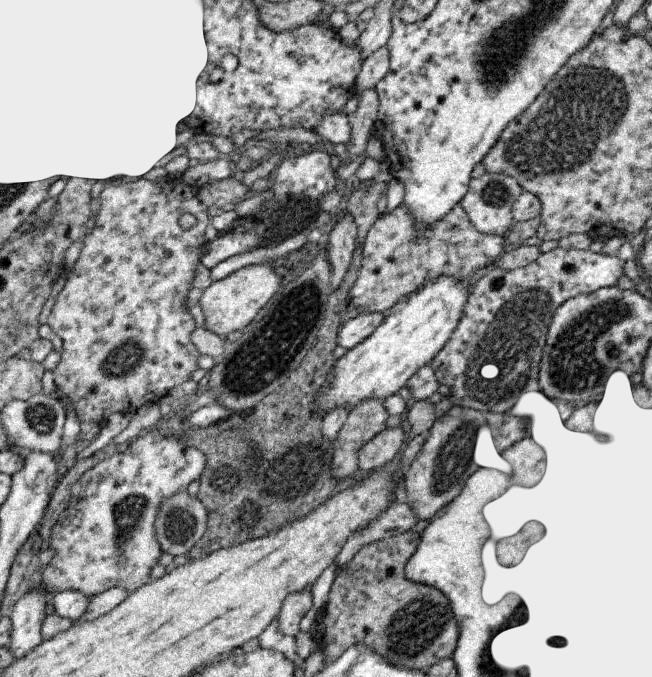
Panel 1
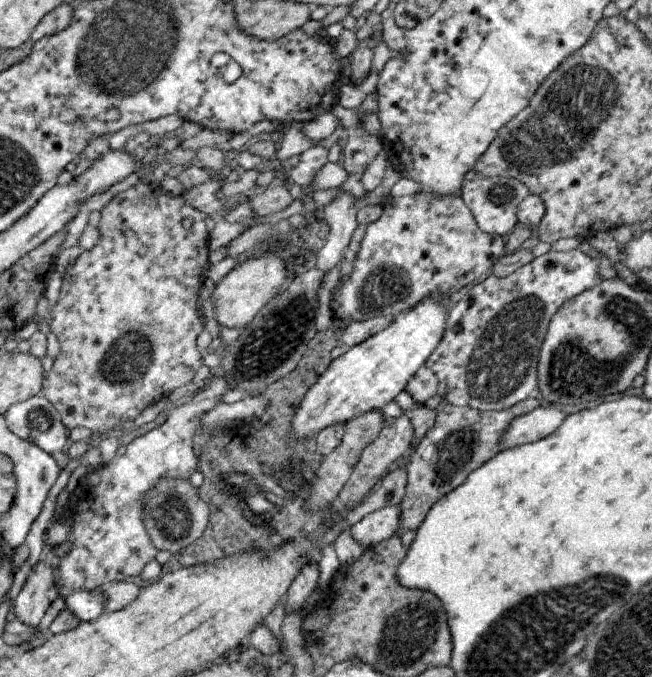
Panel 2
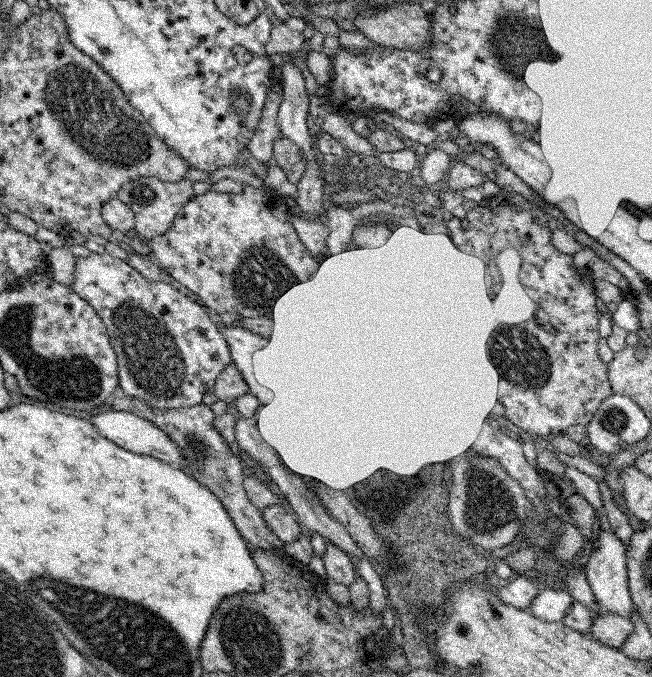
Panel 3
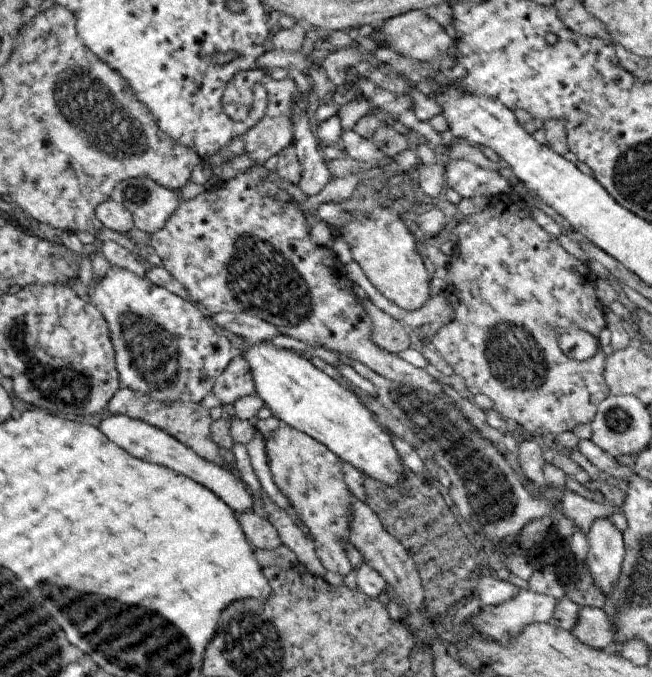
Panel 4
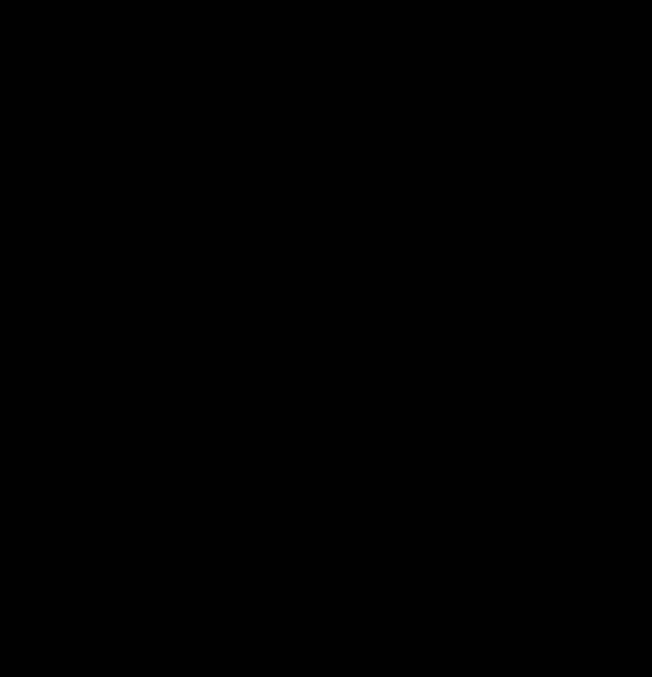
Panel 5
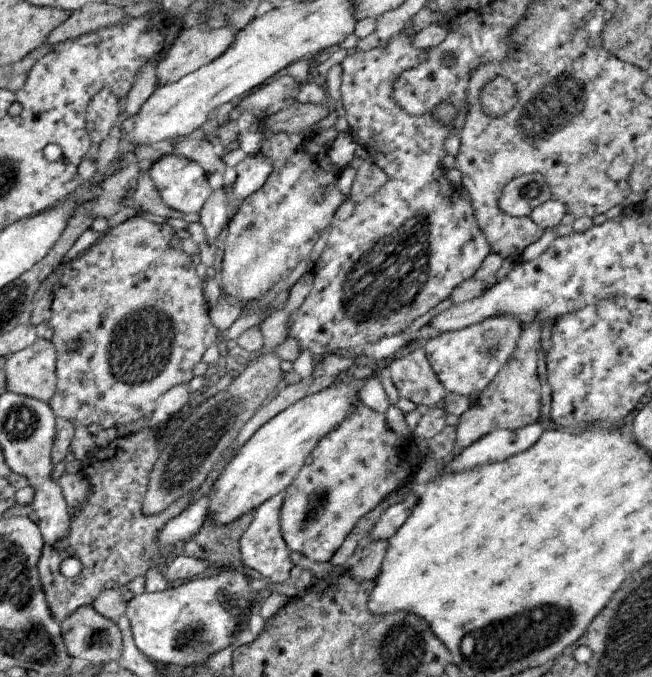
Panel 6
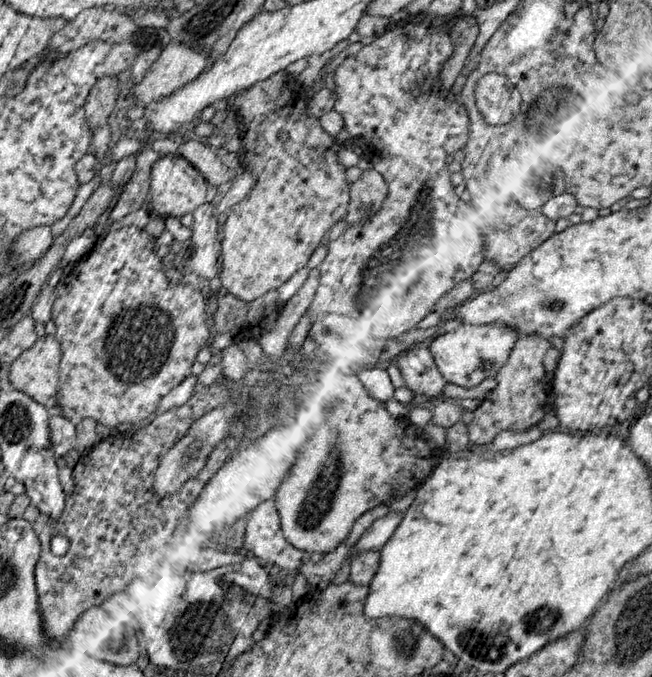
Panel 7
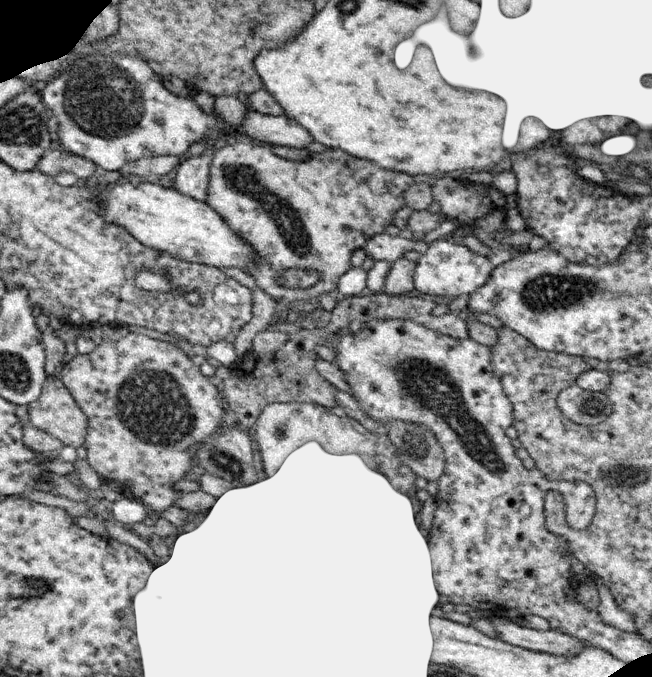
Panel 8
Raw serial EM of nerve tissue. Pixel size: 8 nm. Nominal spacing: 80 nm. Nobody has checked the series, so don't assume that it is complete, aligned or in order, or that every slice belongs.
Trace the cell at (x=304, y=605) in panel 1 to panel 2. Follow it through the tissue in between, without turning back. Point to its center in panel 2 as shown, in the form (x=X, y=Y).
(x=301, y=587)

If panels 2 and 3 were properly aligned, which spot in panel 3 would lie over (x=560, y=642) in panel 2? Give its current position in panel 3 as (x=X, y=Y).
(x=91, y=642)

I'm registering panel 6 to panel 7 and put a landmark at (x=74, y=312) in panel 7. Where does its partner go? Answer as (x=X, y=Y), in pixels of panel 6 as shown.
(x=77, y=308)

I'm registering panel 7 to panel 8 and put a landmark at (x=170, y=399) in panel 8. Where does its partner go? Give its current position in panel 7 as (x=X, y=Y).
(x=157, y=340)

